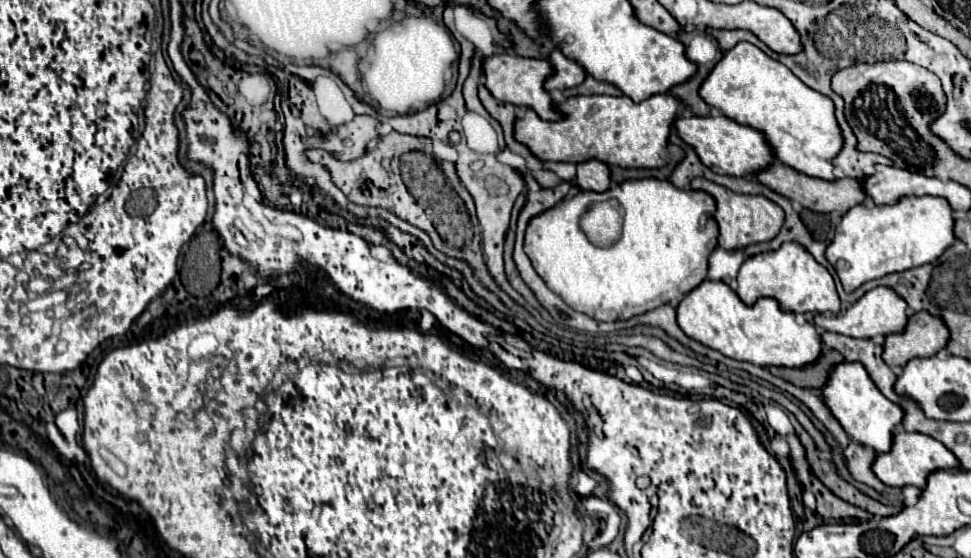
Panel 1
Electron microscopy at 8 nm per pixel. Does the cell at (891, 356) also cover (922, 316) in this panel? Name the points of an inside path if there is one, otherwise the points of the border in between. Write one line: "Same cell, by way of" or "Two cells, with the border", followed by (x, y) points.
Same cell, by way of (909, 339)

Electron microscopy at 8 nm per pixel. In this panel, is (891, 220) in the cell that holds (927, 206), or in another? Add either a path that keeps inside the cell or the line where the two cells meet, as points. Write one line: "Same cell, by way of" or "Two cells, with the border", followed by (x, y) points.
Same cell, by way of (905, 210)

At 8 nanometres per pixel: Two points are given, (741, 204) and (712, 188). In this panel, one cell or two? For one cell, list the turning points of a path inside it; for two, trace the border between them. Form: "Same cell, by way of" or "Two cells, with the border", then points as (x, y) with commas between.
Same cell, by way of (726, 196)

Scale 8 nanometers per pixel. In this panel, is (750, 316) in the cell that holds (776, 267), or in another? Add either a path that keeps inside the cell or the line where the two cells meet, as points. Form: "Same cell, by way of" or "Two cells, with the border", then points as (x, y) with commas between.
Two cells, with the border (736, 292), (739, 299), (745, 305), (751, 306), (757, 302), (757, 299), (770, 297), (780, 303), (781, 309), (795, 312), (796, 316)

